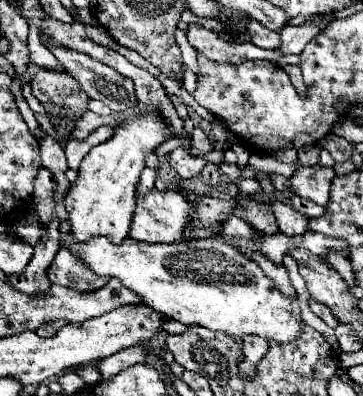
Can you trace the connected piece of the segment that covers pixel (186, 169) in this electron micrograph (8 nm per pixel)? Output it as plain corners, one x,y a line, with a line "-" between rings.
177,148
172,151
172,154
168,154
167,158
180,178
192,178
198,172
202,172
202,168
208,162
222,162
222,152
210,152
206,156
191,156
186,149

